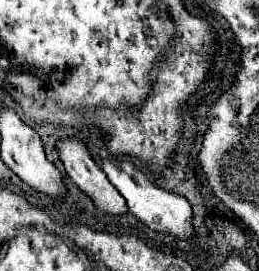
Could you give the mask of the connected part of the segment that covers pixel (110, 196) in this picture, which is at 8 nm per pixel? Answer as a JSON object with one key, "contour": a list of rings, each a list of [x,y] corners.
{"contour":[[[72,138],[72,140],[60,140],[58,142],[60,160],[64,162],[66,174],[72,178],[78,188],[94,200],[94,206],[110,216],[126,214],[126,202],[122,194],[108,182],[102,168],[90,158],[86,146]]]}

